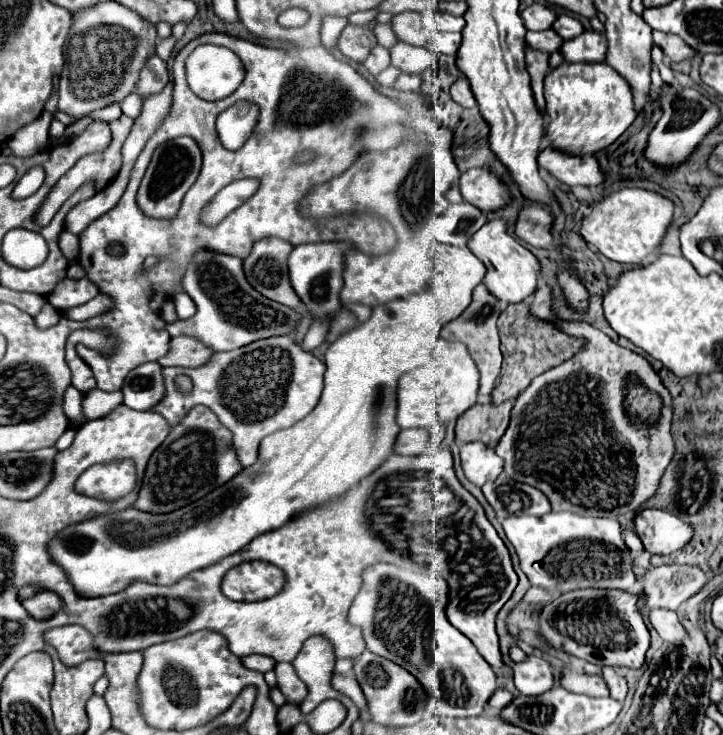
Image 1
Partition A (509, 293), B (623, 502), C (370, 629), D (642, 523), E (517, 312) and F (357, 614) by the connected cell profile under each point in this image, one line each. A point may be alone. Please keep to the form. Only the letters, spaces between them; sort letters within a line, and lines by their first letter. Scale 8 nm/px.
A
B
C F
D
E

